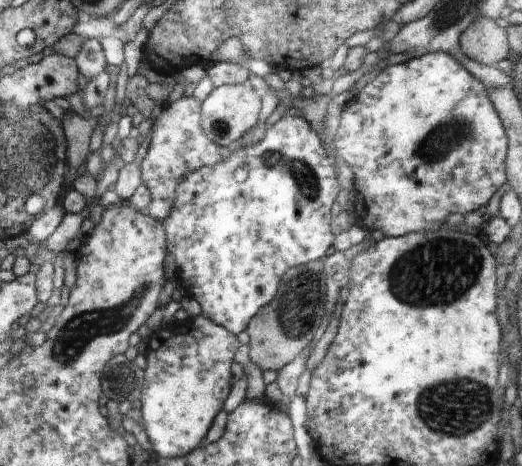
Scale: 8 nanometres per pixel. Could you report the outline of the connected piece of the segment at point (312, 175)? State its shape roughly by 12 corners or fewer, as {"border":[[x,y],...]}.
{"border":[[304,117],[188,173],[178,281],[236,335],[334,241]]}

